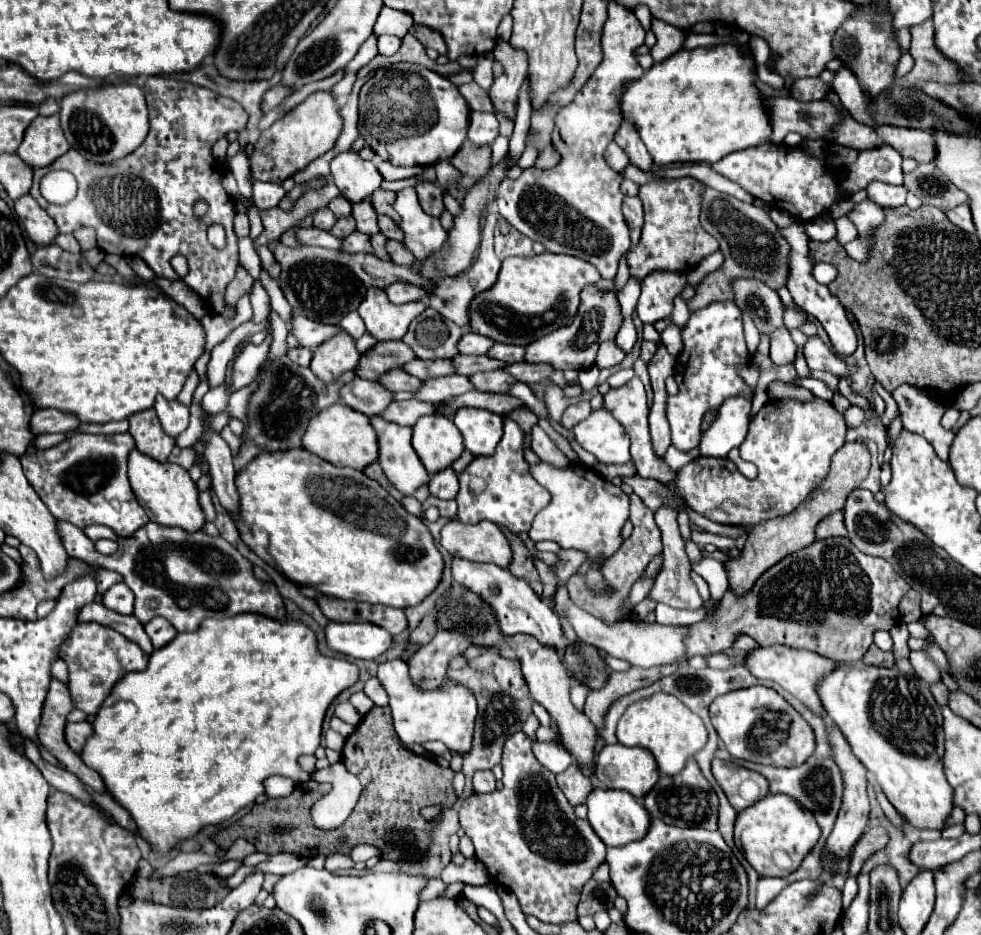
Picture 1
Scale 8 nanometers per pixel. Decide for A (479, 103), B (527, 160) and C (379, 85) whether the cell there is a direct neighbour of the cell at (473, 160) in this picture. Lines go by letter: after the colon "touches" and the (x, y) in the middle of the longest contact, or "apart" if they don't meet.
A: apart
B: apart
C: touches (457, 150)

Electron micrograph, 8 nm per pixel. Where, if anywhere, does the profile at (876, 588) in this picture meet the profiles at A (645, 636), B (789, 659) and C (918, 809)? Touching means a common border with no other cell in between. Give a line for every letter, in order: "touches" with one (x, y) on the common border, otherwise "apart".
A: touches (684, 641)
B: touches (799, 648)
C: touches (848, 662)

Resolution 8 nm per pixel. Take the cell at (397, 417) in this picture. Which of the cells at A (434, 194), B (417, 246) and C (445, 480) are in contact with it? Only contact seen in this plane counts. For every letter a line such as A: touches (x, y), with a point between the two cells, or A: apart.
A: apart
B: apart
C: apart

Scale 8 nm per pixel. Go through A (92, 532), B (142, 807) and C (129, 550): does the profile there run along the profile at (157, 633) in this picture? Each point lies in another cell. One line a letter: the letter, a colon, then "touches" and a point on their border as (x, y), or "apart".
A: apart
B: touches (167, 643)
C: touches (166, 620)

